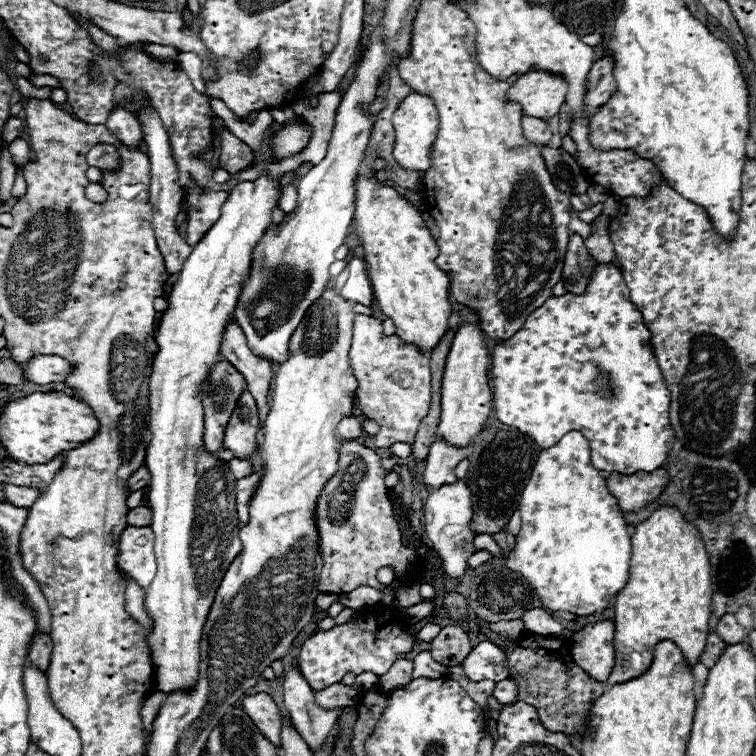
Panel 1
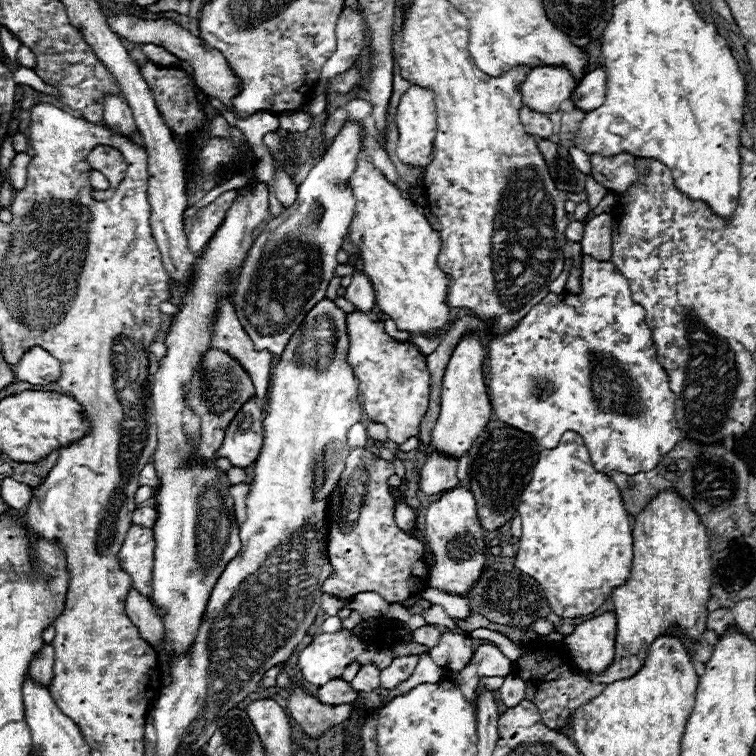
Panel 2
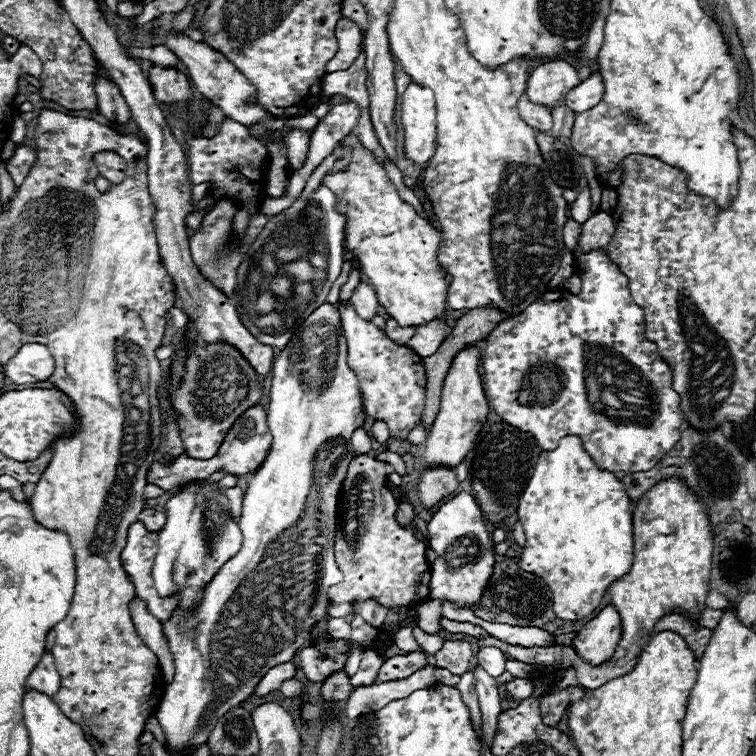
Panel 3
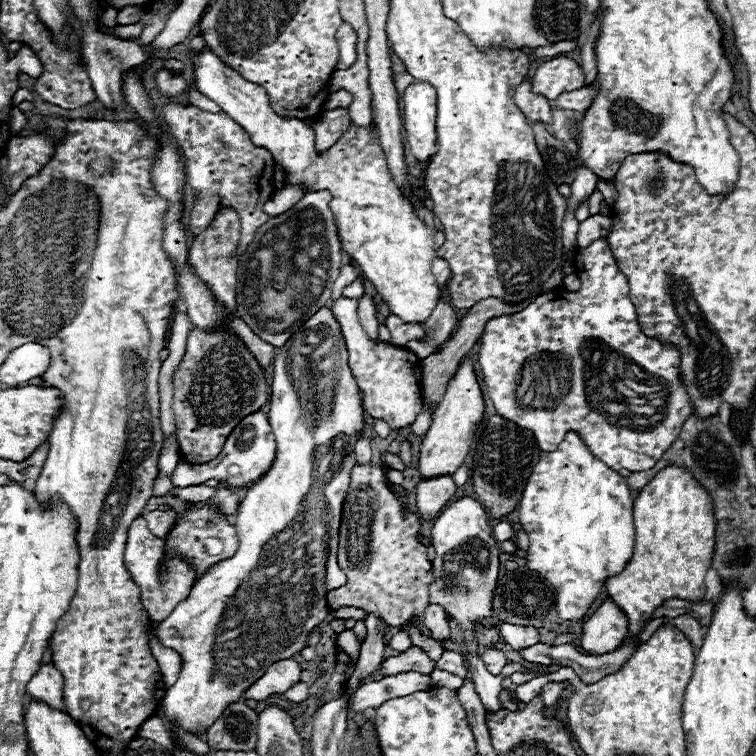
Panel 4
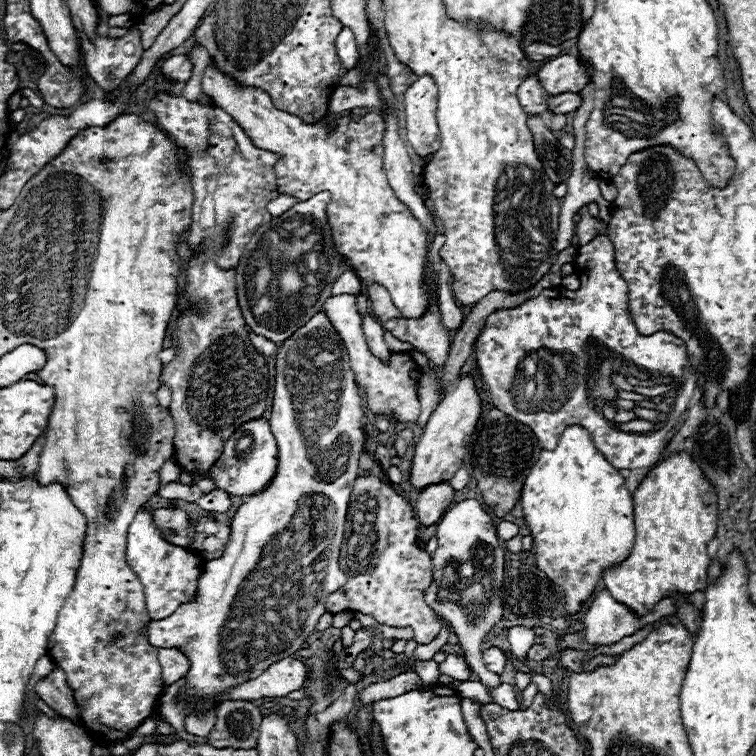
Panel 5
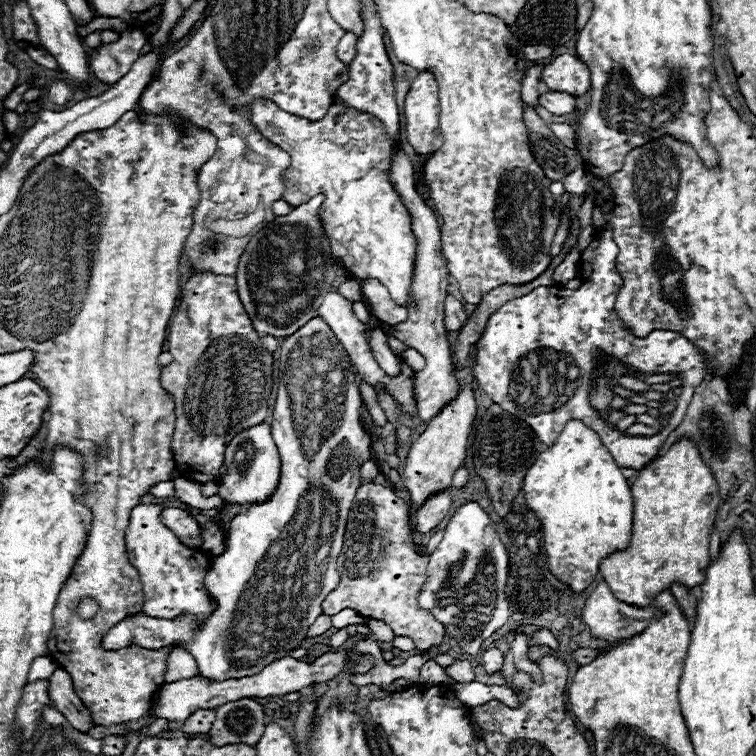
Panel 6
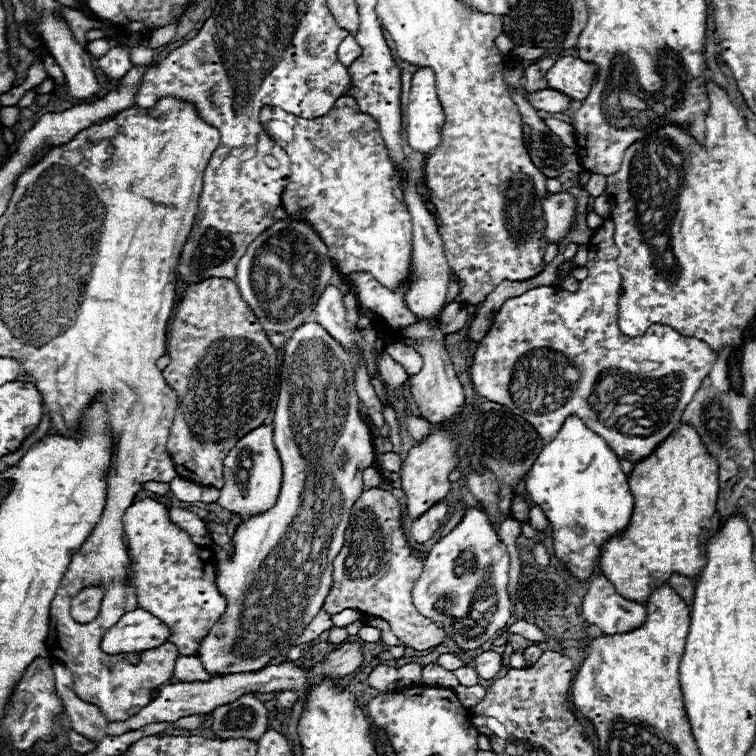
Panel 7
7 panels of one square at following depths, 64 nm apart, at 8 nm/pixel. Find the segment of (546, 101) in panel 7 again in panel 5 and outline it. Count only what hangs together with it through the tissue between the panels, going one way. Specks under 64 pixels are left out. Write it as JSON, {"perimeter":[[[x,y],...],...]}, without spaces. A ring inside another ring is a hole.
{"perimeter":[[[564,92],[558,96],[548,96],[548,108],[554,114],[568,114],[568,112],[576,112],[582,104],[582,96],[580,94],[572,94],[572,92]]]}

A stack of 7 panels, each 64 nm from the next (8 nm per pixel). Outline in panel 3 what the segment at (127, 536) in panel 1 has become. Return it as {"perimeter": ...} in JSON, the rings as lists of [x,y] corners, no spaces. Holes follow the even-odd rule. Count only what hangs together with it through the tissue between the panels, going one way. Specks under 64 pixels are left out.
{"perimeter":[[[140,520],[134,522],[128,530],[128,540],[120,554],[122,566],[128,572],[130,580],[134,582],[138,598],[146,602],[154,618],[164,622],[174,612],[180,596],[176,594],[176,596],[162,598],[158,590],[154,588],[152,568],[154,568],[156,554],[158,554],[158,536],[150,534]]]}

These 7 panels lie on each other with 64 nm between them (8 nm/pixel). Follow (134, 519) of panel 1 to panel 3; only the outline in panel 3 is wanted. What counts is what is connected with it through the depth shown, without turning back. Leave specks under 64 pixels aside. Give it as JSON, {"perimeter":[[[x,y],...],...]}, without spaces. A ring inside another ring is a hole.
{"perimeter":[[[142,510],[138,514],[138,520],[144,522],[148,532],[160,532],[162,526],[166,524],[166,514],[158,512],[158,510]]]}

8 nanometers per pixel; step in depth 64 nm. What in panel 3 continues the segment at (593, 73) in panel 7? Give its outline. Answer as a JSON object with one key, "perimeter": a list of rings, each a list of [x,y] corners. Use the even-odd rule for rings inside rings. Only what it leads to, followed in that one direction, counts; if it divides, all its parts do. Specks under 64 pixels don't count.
{"perimeter":[[[550,60],[540,64],[526,82],[526,94],[532,102],[554,106],[560,102],[572,88],[580,84],[578,70],[566,60]]]}

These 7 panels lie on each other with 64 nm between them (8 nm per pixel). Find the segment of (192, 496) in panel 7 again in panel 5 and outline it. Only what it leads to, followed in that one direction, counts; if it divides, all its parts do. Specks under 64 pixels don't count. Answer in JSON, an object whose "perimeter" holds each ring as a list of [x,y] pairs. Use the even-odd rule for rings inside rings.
{"perimeter":[[[216,488],[210,494],[204,494],[202,498],[198,498],[194,504],[198,504],[206,512],[226,512],[232,502],[230,502],[230,496],[226,492]]]}

